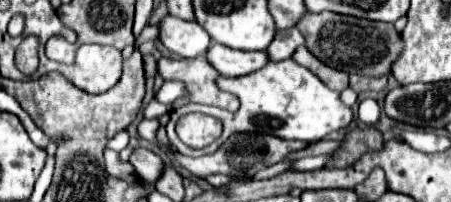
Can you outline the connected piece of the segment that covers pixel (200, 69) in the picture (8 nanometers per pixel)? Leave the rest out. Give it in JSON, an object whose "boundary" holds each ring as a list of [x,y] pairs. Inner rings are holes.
{"boundary":[[[204,56],[198,58],[160,58],[158,74],[164,80],[180,80],[186,86],[186,98],[178,98],[174,104],[208,104],[226,110],[238,110],[240,102],[236,96],[222,92],[216,86],[216,78],[220,76],[212,64],[206,62]]]}

